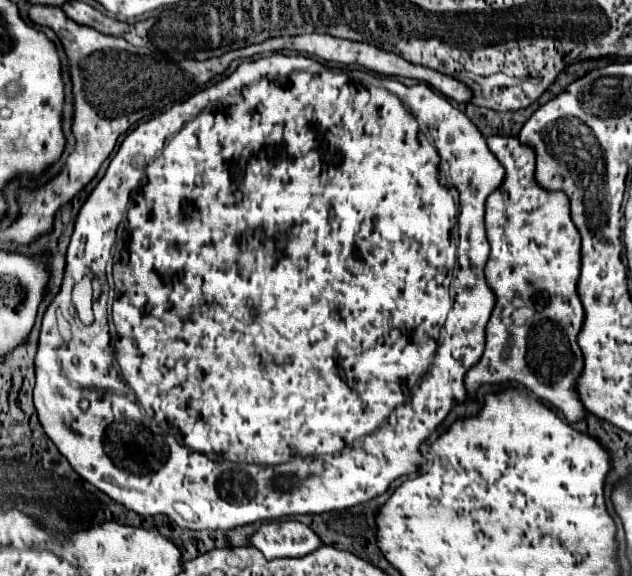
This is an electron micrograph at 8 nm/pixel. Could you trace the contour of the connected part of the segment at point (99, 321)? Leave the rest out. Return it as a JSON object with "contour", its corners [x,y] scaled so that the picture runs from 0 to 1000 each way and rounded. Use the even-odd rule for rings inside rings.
{"contour":[[[437,89],[437,90],[432,90],[432,92],[429,92],[429,94],[427,94],[427,95],[424,95],[424,97],[419,97],[419,99],[411,99],[411,102],[405,102],[405,106],[383,106],[383,109],[380,109],[380,113],[377,113],[377,116],[373,116],[373,123],[370,123],[370,127],[364,127],[364,130],[361,130],[361,134],[354,134],[354,137],[348,137],[348,141],[345,141],[345,144],[339,144],[339,148],[332,148],[332,151],[329,151],[329,155],[323,155],[323,158],[320,158],[320,161],[310,161],[310,165],[305,165],[305,167],[302,167],[302,168],[299,168],[299,170],[297,170],[297,172],[294,172],[294,174],[293,174],[293,175],[288,175],[288,177],[282,177],[282,179],[278,179],[278,181],[275,181],[275,182],[274,182],[274,184],[272,184],[272,186],[271,186],[271,188],[269,188],[269,189],[267,189],[267,191],[264,191],[264,193],[263,193],[263,196],[256,196],[256,200],[250,200],[250,201],[247,201],[247,203],[244,203],[244,207],[237,207],[237,210],[231,210],[231,214],[222,214],[222,217],[218,217],[218,220],[215,220],[215,224],[212,224],[212,227],[209,227],[209,231],[203,231],[203,234],[199,234],[199,241],[196,241],[196,245],[193,245],[193,252],[190,252],[190,259],[187,259],[187,266],[184,266],[184,269],[180,269],[180,276],[177,276],[177,280],[174,280],[174,286],[171,286],[171,293],[168,293],[168,300],[165,300],[165,307],[161,307],[161,314],[155,314],[155,321],[152,321],[152,325],[149,325],[149,328],[146,328],[146,335],[142,335],[142,339],[139,339],[139,345],[136,345],[136,349],[133,349],[133,356],[130,356],[130,363],[127,363],[127,366],[123,366],[123,373],[120,373],[120,387],[117,387],[117,405],[114,405],[114,411],[111,411],[111,422],[108,422],[108,432],[104,432],[104,464],[101,464],[101,488],[98,488],[98,498],[95,498],[95,505],[92,505],[92,509],[89,509],[89,516],[85,516],[85,519],[82,519],[82,526],[79,526],[79,533],[76,533],[76,535],[74,535],[74,538],[73,538],[73,540],[71,540],[71,543],[70,543],[70,550],[68,550],[68,554],[66,554],[66,564],[65,564],[65,573],[63,573],[63,582],[62,582],[62,594],[60,594],[60,608],[59,608],[59,609],[57,609],[57,627],[54,627],[54,637],[57,637],[57,668],[54,668],[54,675],[52,675],[52,696],[54,696],[54,707],[57,707],[57,714],[60,714],[60,727],[63,727],[63,734],[66,734],[66,741],[70,741],[70,748],[73,748],[73,755],[76,755],[76,759],[79,759],[79,762],[82,762],[82,769],[85,769],[85,773],[89,773],[89,776],[92,776],[92,783],[95,783],[95,786],[98,786],[98,790],[101,790],[101,793],[104,793],[104,797],[108,797],[108,804],[111,804],[111,807],[114,807],[114,814],[117,814],[117,818],[120,818],[120,821],[123,821],[123,825],[127,825],[127,828],[133,828],[133,832],[136,832],[136,835],[139,835],[139,839],[146,839],[146,842],[152,842],[152,845],[155,845],[155,849],[158,849],[158,852],[165,852],[165,856],[168,856],[168,859],[171,859],[171,863],[177,863],[177,866],[180,866],[180,870],[187,870],[187,873],[193,873],[193,877],[196,877],[196,880],[199,880],[199,884],[206,884],[206,887],[212,887],[212,891],[218,891],[218,894],[241,894],[241,898],[244,898],[244,894],[263,894],[263,898],[269,898],[269,901],[272,901],[272,905],[275,905],[275,908],[278,908],[278,911],[282,911],[282,915],[288,915],[288,918],[304,918],[304,922],[316,922],[316,918],[370,918],[370,915],[380,915],[380,911],[396,911],[396,908],[405,908],[405,905],[415,905],[415,901],[443,901],[443,898],[456,898],[456,894],[487,894],[487,891],[519,891],[519,887],[541,887],[541,884],[551,884],[551,880],[560,880],[560,877],[566,877],[566,873],[579,873],[579,870],[585,870],[585,866],[592,866],[592,863],[598,863],[598,859],[604,859],[604,856],[608,856],[608,852],[611,852],[611,849],[614,849],[614,842],[617,842],[617,839],[620,839],[620,835],[623,835],[623,832],[630,832],[630,828],[636,828],[636,825],[652,825],[652,821],[658,821],[658,818],[661,818],[661,814],[665,814],[665,811],[668,811],[668,807],[671,807],[671,793],[668,793],[668,786],[665,786],[665,773],[668,773],[668,769],[671,769],[671,766],[674,766],[674,762],[677,762],[677,759],[680,759],[680,752],[684,752],[684,748],[687,748],[687,745],[690,745],[690,741],[693,741],[693,738],[696,738],[696,734],[699,734],[699,731],[703,731],[703,727],[706,727],[706,720],[709,720],[709,717],[712,717],[712,710],[715,710],[715,707],[718,707],[718,700],[731,700],[731,696],[734,696],[734,693],[737,693],[737,682],[734,682],[734,651],[737,651],[737,644],[741,644],[741,641],[744,641],[744,637],[747,637],[747,634],[753,634],[753,630],[756,630],[756,627],[759,627],[759,620],[763,620],[763,609],[766,609],[766,571],[769,571],[769,561],[772,561],[772,550],[775,550],[775,543],[778,543],[778,530],[782,530],[782,519],[785,519],[785,516],[778,516],[778,505],[775,505],[775,502],[772,502],[772,491],[769,491],[769,488],[766,488],[766,460],[769,460],[769,453],[772,453],[772,443],[775,443],[775,425],[772,425],[772,415],[769,415],[769,398],[766,398],[766,349],[769,349],[769,342],[772,342],[772,339],[775,339],[775,335],[778,335],[778,332],[785,332],[785,328],[788,328],[788,321],[791,321],[791,318],[794,318],[794,311],[797,311],[797,290],[794,290],[794,286],[791,286],[791,280],[788,280],[788,276],[785,276],[785,273],[778,273],[778,262],[775,262],[775,259],[772,259],[772,252],[769,252],[769,241],[766,241],[766,238],[763,238],[763,231],[759,231],[759,227],[756,227],[756,224],[753,224],[753,217],[750,217],[750,214],[747,214],[747,210],[744,210],[744,207],[741,207],[741,203],[737,203],[737,200],[734,200],[734,196],[731,196],[731,193],[728,193],[728,189],[722,189],[722,186],[715,186],[715,182],[712,182],[712,175],[709,175],[709,172],[706,172],[706,168],[699,168],[699,165],[696,165],[696,161],[687,161],[687,155],[680,155],[680,151],[677,151],[677,148],[674,148],[674,144],[658,144],[658,148],[639,148],[639,144],[633,144],[633,141],[627,141],[627,165],[623,165],[623,161],[614,161],[614,155],[611,155],[611,151],[608,151],[608,144],[604,144],[604,141],[608,141],[608,134],[592,134],[592,130],[589,130],[589,127],[576,127],[576,123],[570,123],[570,120],[560,120],[560,123],[554,123],[554,120],[528,120],[528,116],[516,116],[516,113],[513,113],[513,109],[506,109],[506,106],[500,106],[500,102],[491,102],[491,99],[481,99],[481,95],[478,95],[478,94],[473,94],[473,92],[457,92],[457,94],[451,94],[451,95],[449,95],[449,92],[448,92],[448,90],[445,90],[445,89]],[[383,252],[392,252],[392,280],[399,280],[399,293],[392,293],[392,300],[386,300],[386,314],[380,314],[380,321],[367,321],[367,307],[342,307],[342,342],[348,342],[348,363],[354,363],[354,370],[348,370],[348,384],[304,384],[304,391],[285,391],[285,398],[278,398],[278,391],[241,391],[241,359],[206,359],[206,363],[203,363],[203,349],[206,349],[206,356],[209,356],[209,345],[206,345],[206,335],[209,335],[209,332],[212,332],[212,335],[234,335],[234,321],[241,321],[241,342],[253,342],[253,349],[259,349],[259,342],[272,342],[272,349],[285,349],[285,356],[291,356],[291,349],[304,349],[304,328],[310,328],[310,314],[316,314],[316,307],[310,307],[310,286],[316,286],[316,280],[323,280],[323,286],[329,286],[329,307],[335,307],[335,266],[339,266],[339,262],[383,262]],[[715,328],[722,328],[722,332],[725,332],[725,380],[722,380],[722,342],[718,342],[718,339],[722,339],[722,335],[718,335],[718,332],[715,332]],[[201,363],[203,363],[203,373],[199,373],[199,380],[203,380],[203,398],[199,398],[199,418],[196,418],[196,425],[193,425],[193,436],[184,436],[184,443],[180,443],[180,491],[184,491],[184,526],[177,526],[177,554],[180,554],[180,568],[184,568],[184,595],[180,595],[180,608],[179,608],[179,602],[177,602],[177,597],[176,597],[176,583],[174,583],[174,578],[172,578],[172,566],[171,566],[171,545],[169,545],[169,512],[158,512],[158,514],[157,514],[157,517],[152,517],[152,524],[149,524],[149,526],[147,526],[147,535],[149,535],[149,561],[146,561],[146,564],[142,564],[142,568],[133,568],[133,564],[130,564],[130,561],[127,561],[127,557],[123,557],[123,554],[120,554],[120,550],[112,550],[112,545],[111,545],[111,542],[109,542],[109,545],[108,545],[108,509],[114,509],[114,498],[117,498],[117,491],[123,491],[123,484],[130,484],[130,481],[133,481],[133,477],[139,477],[139,481],[142,481],[142,484],[146,484],[146,493],[147,493],[147,502],[149,502],[149,503],[157,503],[157,505],[160,505],[160,509],[161,509],[161,507],[169,507],[169,505],[171,505],[171,503],[172,503],[172,498],[171,498],[171,491],[169,491],[169,488],[168,488],[168,470],[165,470],[165,467],[168,467],[168,453],[172,453],[172,451],[174,451],[174,448],[176,448],[176,432],[177,432],[177,429],[179,429],[179,425],[180,425],[180,424],[182,424],[182,422],[184,422],[184,411],[185,411],[185,394],[187,394],[187,392],[188,392],[188,391],[190,391],[190,385],[191,385],[191,384],[193,384],[193,382],[195,382],[195,378],[196,378],[196,377],[198,377],[198,372],[199,372],[199,368],[201,368]],[[234,418],[259,418],[259,425],[266,425],[266,418],[278,418],[278,425],[285,425],[285,432],[291,432],[291,443],[294,443],[294,446],[291,446],[291,460],[288,460],[288,474],[285,474],[285,470],[278,470],[278,484],[272,484],[272,488],[269,488],[269,484],[266,484],[266,488],[259,488],[259,474],[266,474],[266,467],[285,467],[285,460],[278,460],[278,453],[266,453],[266,446],[241,446],[241,432],[234,432]],[[92,536],[95,536],[95,543],[98,543],[98,547],[101,547],[101,550],[104,550],[104,554],[106,554],[106,556],[108,556],[108,559],[109,559],[109,561],[111,561],[111,566],[112,566],[112,578],[114,578],[114,585],[112,585],[112,592],[111,592],[111,594],[109,594],[109,595],[108,595],[108,597],[106,597],[106,599],[103,599],[103,601],[100,601],[100,599],[98,599],[98,595],[100,595],[100,597],[101,597],[101,594],[100,594],[100,590],[98,590],[98,585],[97,585],[97,580],[95,580],[95,576],[93,576],[93,573],[92,573],[92,561],[89,561],[89,540],[92,540]],[[95,606],[101,606],[101,613],[104,613],[104,616],[98,616],[98,620],[101,620],[101,623],[104,623],[104,627],[101,627],[101,637],[104,637],[104,641],[111,641],[111,627],[114,627],[114,661],[120,661],[120,648],[127,648],[127,634],[133,634],[133,648],[136,648],[136,651],[142,651],[142,644],[139,644],[139,641],[146,641],[146,627],[155,627],[155,623],[161,623],[161,627],[168,627],[168,641],[171,641],[171,648],[168,648],[168,655],[171,655],[171,658],[165,658],[165,655],[161,655],[161,658],[152,658],[152,661],[155,661],[155,665],[152,665],[152,668],[146,668],[146,672],[133,672],[133,668],[123,668],[123,665],[114,665],[114,661],[111,661],[111,658],[104,658],[104,655],[101,655],[101,651],[98,651],[98,648],[95,648],[95,644],[92,644],[92,637],[85,637],[85,634],[89,634],[89,630],[85,630],[85,623],[82,623],[82,620],[95,620]],[[180,616],[184,616],[184,627],[187,627],[187,634],[190,634],[190,644],[193,644],[193,655],[196,655],[196,658],[193,658],[193,655],[190,655],[190,648],[187,648],[187,644],[174,644],[174,641],[180,641],[180,637],[182,637],[182,620],[180,620]],[[112,675],[120,675],[120,682],[117,682],[117,686],[114,686],[114,682],[112,682]],[[130,693],[139,693],[139,696],[142,696],[142,707],[139,707],[139,714],[130,714],[130,710],[127,710],[127,703],[125,703],[125,701],[123,701],[123,700],[127,700],[127,696],[130,696]],[[278,873],[288,873],[288,877],[291,877],[291,894],[285,894],[285,891],[282,891],[282,887],[278,887]]]}

